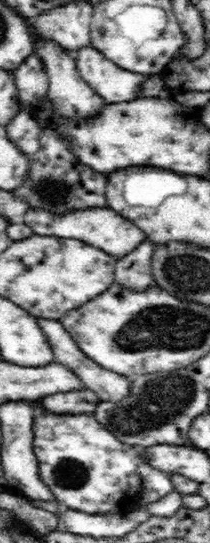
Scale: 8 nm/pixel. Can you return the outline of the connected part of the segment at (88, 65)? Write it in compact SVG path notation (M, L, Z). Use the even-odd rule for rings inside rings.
M83 48L75 58L79 64L79 75L101 97L106 104L135 100L143 80L149 74L129 72L111 62L96 48Z

